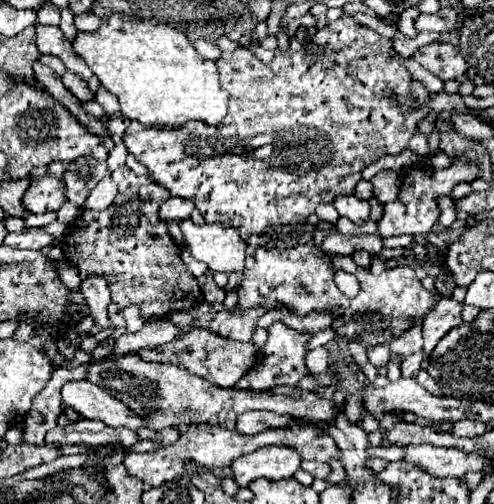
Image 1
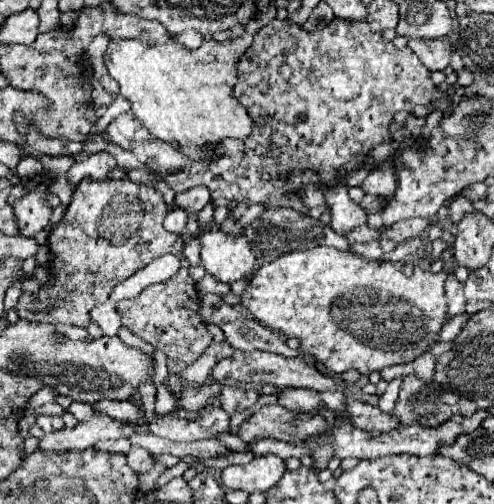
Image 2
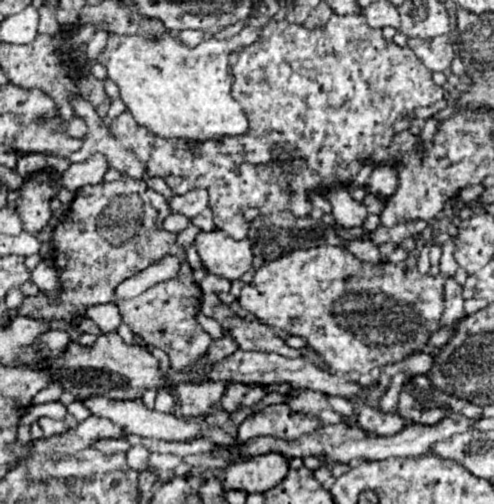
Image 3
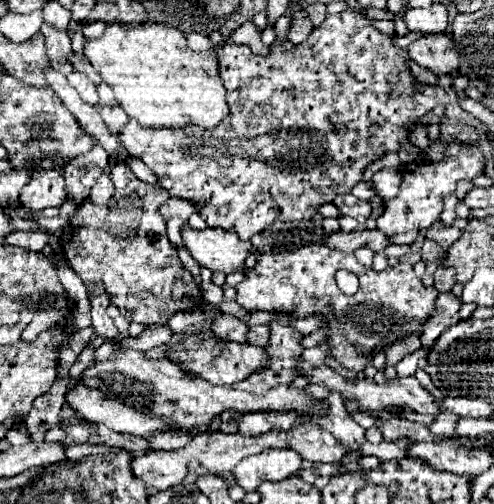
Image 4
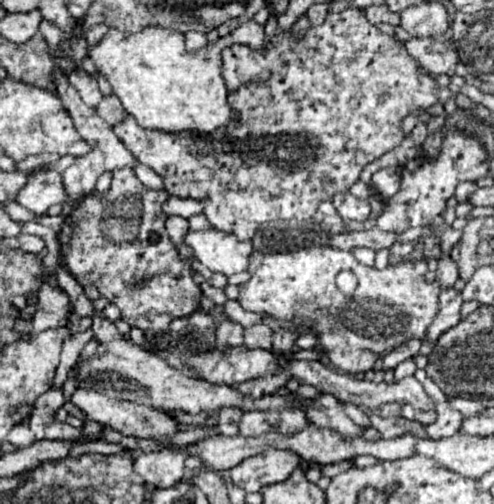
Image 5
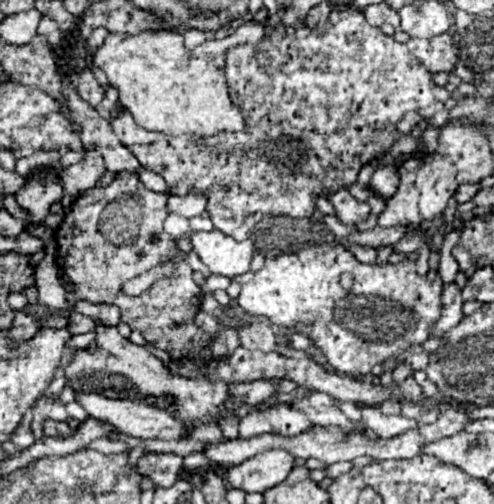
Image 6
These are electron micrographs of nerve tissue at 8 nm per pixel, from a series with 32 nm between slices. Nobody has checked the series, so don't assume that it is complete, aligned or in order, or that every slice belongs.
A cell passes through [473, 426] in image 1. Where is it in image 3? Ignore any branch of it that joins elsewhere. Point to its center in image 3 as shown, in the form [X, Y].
[485, 424]

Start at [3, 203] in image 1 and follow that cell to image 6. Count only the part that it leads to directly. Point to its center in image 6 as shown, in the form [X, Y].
[1, 183]

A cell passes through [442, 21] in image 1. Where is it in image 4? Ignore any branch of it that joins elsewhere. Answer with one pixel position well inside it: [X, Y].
[435, 20]

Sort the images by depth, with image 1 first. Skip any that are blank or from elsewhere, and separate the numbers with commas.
1, 4, 5, 6, 3, 2

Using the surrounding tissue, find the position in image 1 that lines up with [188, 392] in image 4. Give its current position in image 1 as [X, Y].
[186, 390]

